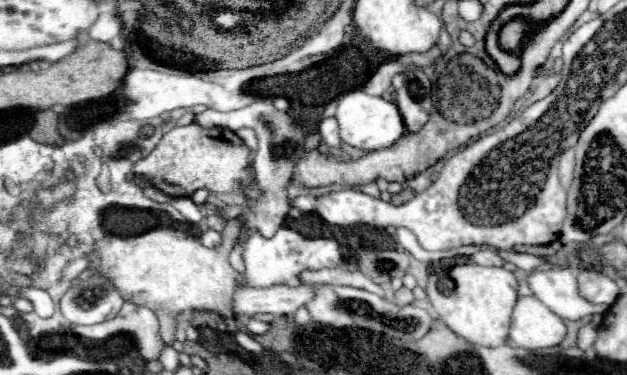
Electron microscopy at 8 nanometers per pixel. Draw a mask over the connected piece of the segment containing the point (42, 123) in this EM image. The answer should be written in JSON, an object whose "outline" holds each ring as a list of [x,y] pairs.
{"outline":[[[38,111],[34,117],[34,127],[30,129],[30,137],[38,143],[48,145],[64,145],[64,139],[58,133],[58,115],[54,111]]]}

